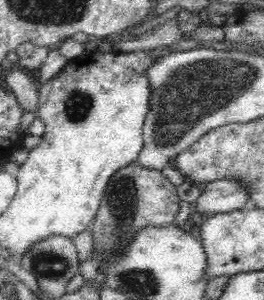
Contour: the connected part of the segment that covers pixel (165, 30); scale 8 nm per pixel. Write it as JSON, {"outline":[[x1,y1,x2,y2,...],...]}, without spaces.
{"outline":[[173,18,163,23,163,25,159,24,156,29,143,33,136,39,128,41,113,40,113,47,116,51,123,53,131,53,131,51,144,52,177,43,181,39,183,39,183,32,179,30,179,23]]}

